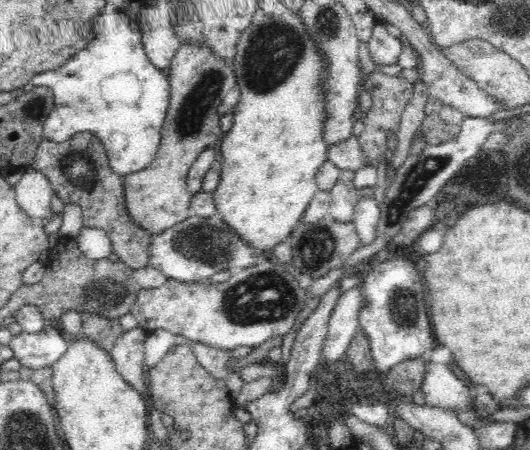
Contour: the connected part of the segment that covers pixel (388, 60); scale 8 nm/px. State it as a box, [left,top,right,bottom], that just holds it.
[367,20,406,64]

